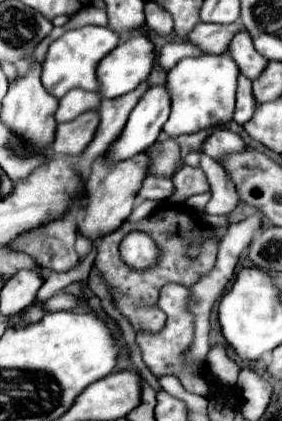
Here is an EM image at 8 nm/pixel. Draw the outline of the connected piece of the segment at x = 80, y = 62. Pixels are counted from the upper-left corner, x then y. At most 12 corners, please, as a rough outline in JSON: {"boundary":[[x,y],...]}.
{"boundary":[[109,27],[65,31],[49,45],[43,87],[57,99],[99,91],[97,65],[119,43]]}

